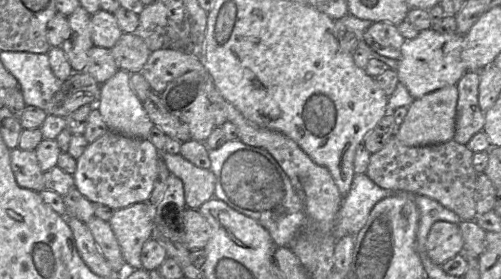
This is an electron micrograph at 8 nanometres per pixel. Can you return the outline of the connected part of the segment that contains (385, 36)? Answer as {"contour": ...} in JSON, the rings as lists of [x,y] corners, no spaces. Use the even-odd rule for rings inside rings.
{"contour":[[[384,21],[375,22],[366,29],[363,36],[368,47],[377,54],[391,59],[400,59],[401,47],[406,39],[398,31],[397,25]]]}

